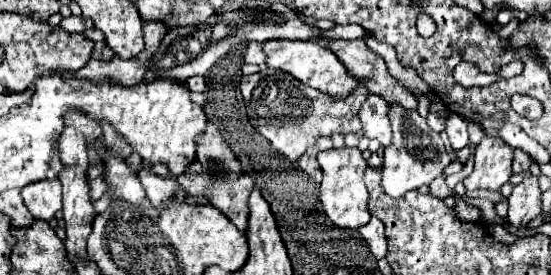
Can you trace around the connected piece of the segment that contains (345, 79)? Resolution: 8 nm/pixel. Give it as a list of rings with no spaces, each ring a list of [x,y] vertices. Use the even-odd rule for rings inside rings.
[[[273,39],[273,41],[263,43],[263,49],[267,53],[267,65],[271,69],[281,69],[309,87],[321,89],[321,91],[337,95],[337,97],[347,97],[359,85],[359,81],[347,71],[347,67],[337,59],[337,55],[333,51],[315,41]]]

